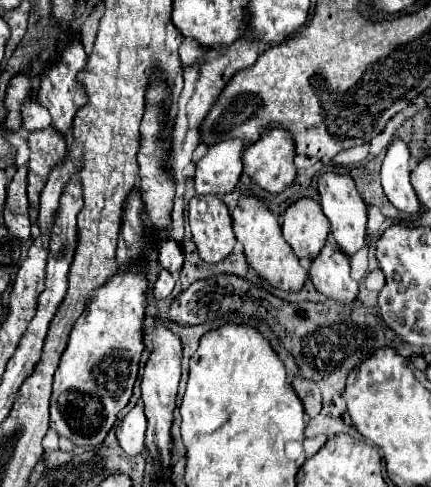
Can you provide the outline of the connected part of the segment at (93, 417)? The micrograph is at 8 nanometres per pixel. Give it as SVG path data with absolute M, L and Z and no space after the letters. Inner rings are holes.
M139 267L117 271L107 285L95 289L85 313L77 319L69 345L53 379L49 427L71 439L75 445L101 445L117 421L119 411L129 403L143 353L143 299L145 275Z

